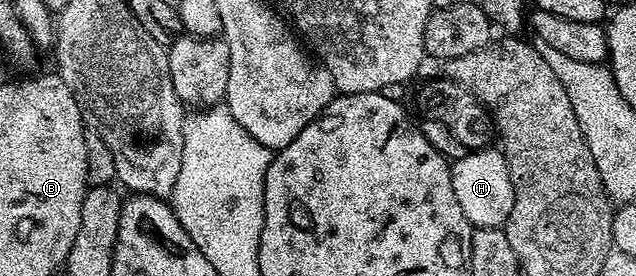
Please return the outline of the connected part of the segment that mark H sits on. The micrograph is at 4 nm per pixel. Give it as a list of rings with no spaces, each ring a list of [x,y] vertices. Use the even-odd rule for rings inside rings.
[[[485,148],[457,158],[451,165],[450,179],[460,210],[473,229],[495,230],[505,227],[515,204],[515,190],[511,182],[507,160],[501,149]]]

